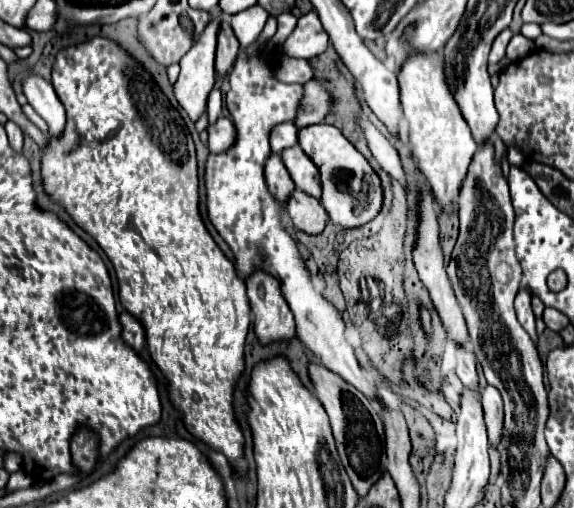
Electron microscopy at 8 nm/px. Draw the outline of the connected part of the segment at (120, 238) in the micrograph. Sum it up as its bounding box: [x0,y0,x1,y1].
[42,38,250,476]

